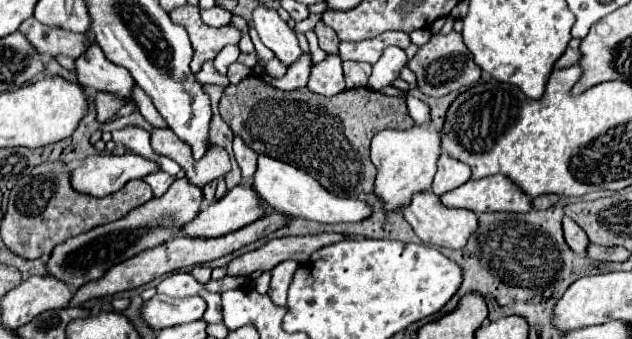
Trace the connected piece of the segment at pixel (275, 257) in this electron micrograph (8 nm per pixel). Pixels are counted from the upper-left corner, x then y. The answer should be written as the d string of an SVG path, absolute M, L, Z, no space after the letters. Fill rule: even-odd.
M316 234L316 236L286 236L274 238L260 246L258 250L246 252L226 264L228 276L250 276L256 270L268 272L278 262L286 258L294 258L296 262L304 262L314 250L344 240L342 234Z

